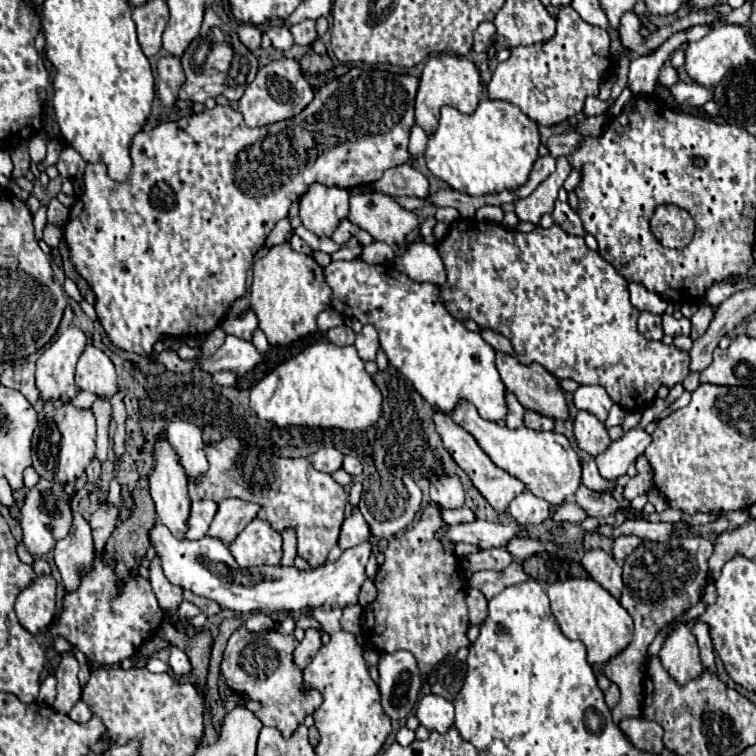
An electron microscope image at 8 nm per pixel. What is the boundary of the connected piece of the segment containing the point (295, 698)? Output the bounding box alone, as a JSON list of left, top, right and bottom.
[221,627,323,737]

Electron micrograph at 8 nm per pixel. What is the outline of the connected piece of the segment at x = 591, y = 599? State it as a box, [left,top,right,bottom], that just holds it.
[547,577,633,665]

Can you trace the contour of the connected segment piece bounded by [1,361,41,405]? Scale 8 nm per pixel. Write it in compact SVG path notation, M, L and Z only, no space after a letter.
M25 361L23 365L15 367L9 365L3 373L1 373L1 385L5 387L13 387L17 391L21 391L31 405L41 403L41 393L35 385L35 363Z

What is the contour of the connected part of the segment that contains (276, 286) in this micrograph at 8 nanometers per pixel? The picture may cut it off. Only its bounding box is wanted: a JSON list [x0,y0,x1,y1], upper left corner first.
[251,243,329,345]

